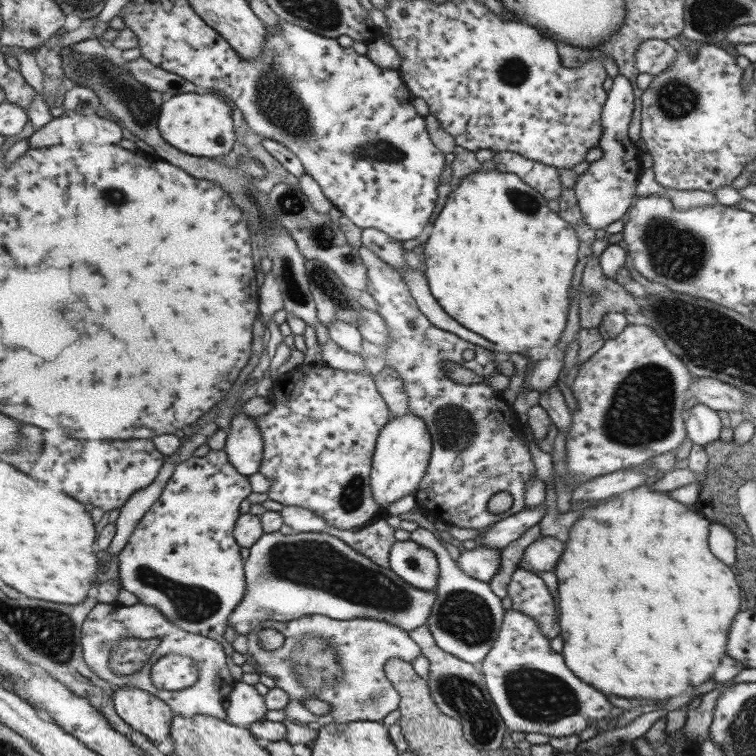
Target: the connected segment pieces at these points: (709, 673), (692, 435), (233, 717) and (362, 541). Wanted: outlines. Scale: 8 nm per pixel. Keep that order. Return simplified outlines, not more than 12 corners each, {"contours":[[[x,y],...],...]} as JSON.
{"contours":[[[643,483],[572,524],[561,653],[606,697],[714,677],[740,585]],[[700,403],[685,420],[690,442],[701,447],[718,440],[718,411]],[[240,681],[227,699],[229,724],[248,727],[266,716],[265,699]],[[386,517],[357,529],[329,526],[346,542],[380,568],[390,568],[396,530]]]}

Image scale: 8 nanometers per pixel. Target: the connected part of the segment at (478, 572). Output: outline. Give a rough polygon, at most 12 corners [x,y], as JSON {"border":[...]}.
{"border":[[488,546],[460,552],[456,565],[488,583],[500,571],[500,552]]}

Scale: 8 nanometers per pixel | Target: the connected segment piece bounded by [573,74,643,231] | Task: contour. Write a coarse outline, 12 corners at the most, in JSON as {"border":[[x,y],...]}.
{"border":[[618,74],[602,108],[603,155],[573,189],[606,229],[636,195],[643,152],[630,140],[632,83]]}

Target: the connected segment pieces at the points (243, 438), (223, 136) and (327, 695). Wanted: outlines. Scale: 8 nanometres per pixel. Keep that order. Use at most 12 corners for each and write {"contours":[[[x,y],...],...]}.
{"contours":[[[253,416],[231,420],[224,452],[244,476],[260,472],[264,439]],[[210,92],[172,96],[160,134],[192,156],[228,155],[233,107]],[[320,614],[265,623],[260,675],[299,724],[381,723],[400,696],[385,674],[420,647],[400,626]]]}

